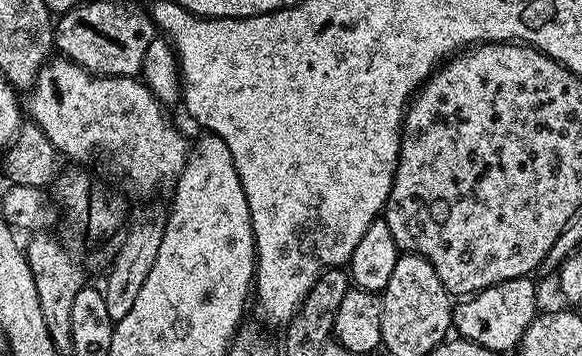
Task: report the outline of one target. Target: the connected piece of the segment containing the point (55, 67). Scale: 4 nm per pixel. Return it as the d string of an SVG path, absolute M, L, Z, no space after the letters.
M55 57L43 64L26 95L25 111L30 122L38 125L45 137L49 137L60 156L67 158L68 155L81 162L78 163L81 165L87 165L83 163L91 158L103 158L127 178L128 185L139 195L153 194L162 183L174 184L187 163L189 139L187 143L186 137L163 112L166 111L164 104L138 78L129 75L93 75L71 59Z

